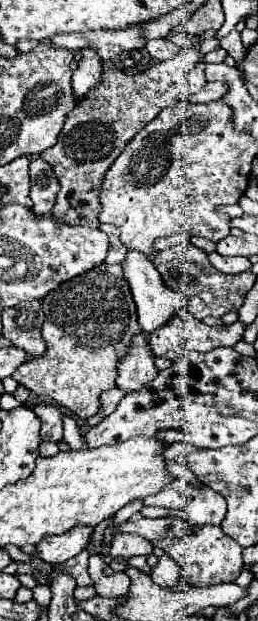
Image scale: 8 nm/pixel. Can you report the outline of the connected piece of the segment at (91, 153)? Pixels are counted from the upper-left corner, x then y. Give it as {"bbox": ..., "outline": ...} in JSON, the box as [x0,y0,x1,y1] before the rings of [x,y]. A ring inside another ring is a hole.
{"bbox":[41,36,203,228],"outline":[[[195,36],[189,48],[179,52],[167,62],[155,62],[143,72],[121,72],[107,68],[101,74],[101,84],[77,102],[77,106],[65,116],[65,126],[57,138],[57,144],[41,152],[41,158],[53,168],[61,190],[51,214],[65,224],[83,224],[99,228],[99,190],[105,172],[113,166],[113,160],[123,152],[125,144],[145,128],[163,108],[179,102],[179,88],[185,78],[185,68],[193,68],[203,60],[199,48],[203,38]]]}

